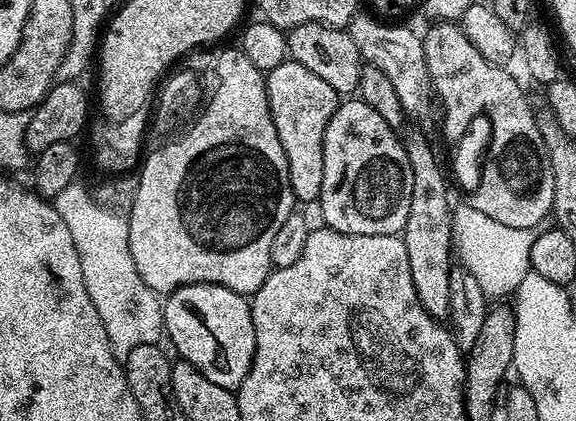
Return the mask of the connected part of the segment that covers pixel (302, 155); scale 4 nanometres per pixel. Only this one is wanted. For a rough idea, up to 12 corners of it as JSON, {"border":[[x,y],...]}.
{"border":[[290,59],[266,70],[296,202],[318,201],[341,95]]}

